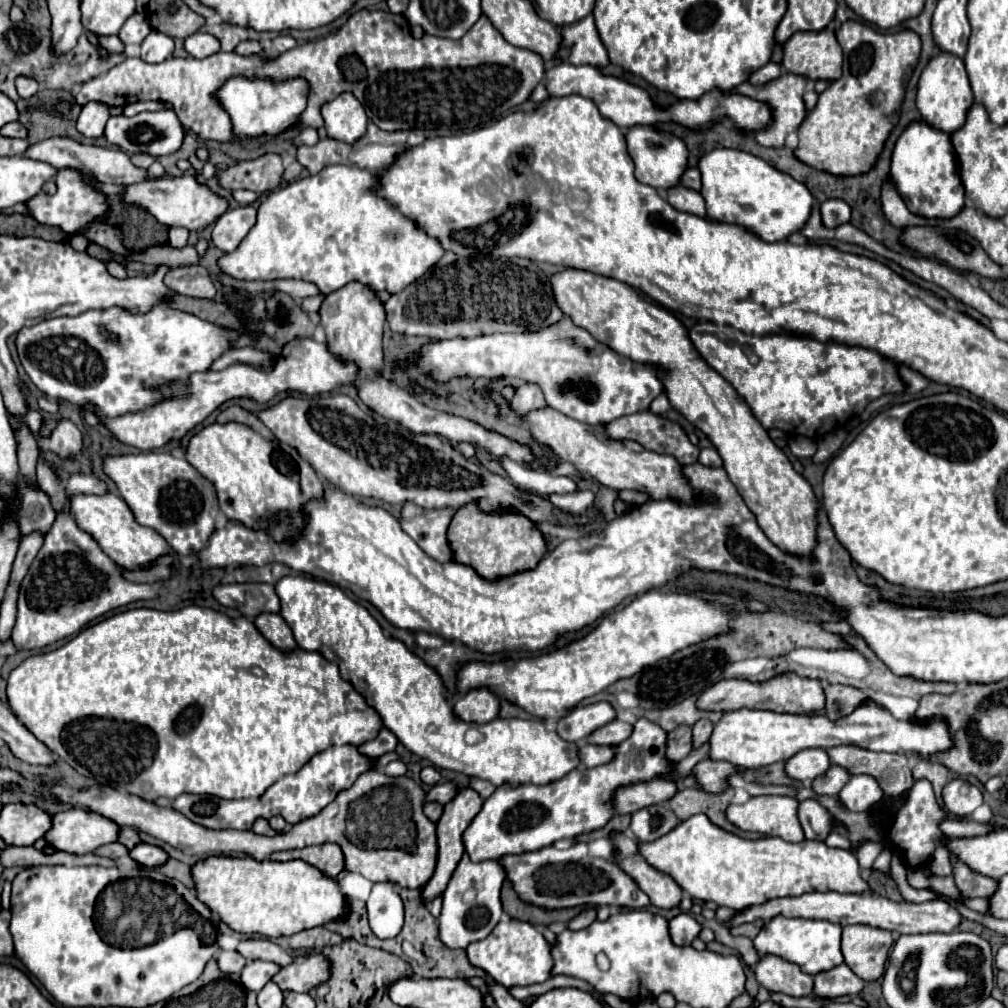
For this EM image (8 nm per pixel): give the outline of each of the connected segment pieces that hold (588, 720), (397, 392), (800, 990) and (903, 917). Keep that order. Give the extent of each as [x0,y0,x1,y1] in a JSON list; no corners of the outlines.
[[557,702,617,742],[319,284,537,464],[755,954,813,996],[725,892,963,934]]

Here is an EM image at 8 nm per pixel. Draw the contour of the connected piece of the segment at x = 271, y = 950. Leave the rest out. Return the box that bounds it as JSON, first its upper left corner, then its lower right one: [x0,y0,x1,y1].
[237,938,293,966]

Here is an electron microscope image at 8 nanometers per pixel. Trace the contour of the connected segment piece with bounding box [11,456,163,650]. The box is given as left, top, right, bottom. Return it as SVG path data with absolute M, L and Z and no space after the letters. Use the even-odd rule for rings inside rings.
M43 456L37 462L37 484L49 496L57 518L45 536L41 552L21 582L17 624L11 634L13 644L19 650L45 648L47 644L75 636L103 614L135 600L155 598L163 588L163 584L133 584L117 576L117 568L121 566L109 560L109 556L101 552L99 544L89 534L79 530L73 516L65 510L65 484L61 482L57 470Z

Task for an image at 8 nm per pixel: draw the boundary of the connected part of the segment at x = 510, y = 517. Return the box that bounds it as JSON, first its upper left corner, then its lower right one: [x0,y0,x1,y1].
[449,500,549,580]

